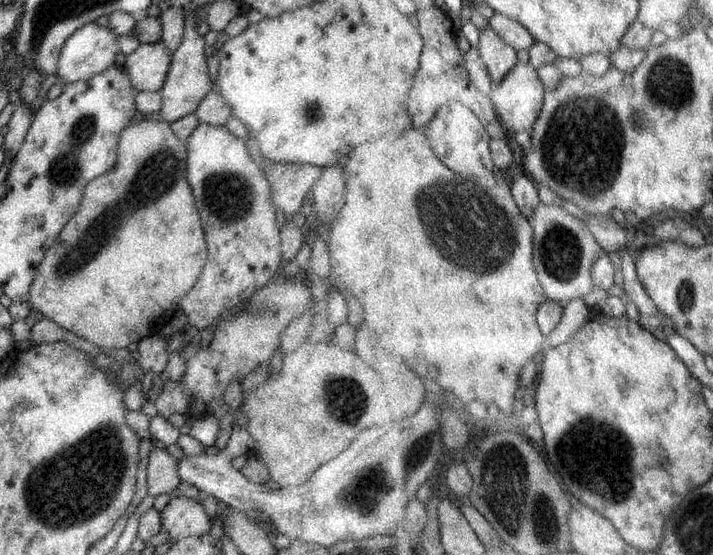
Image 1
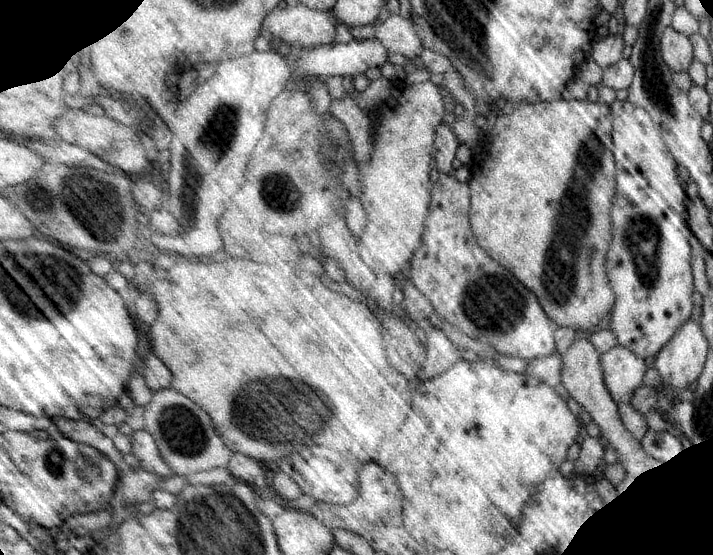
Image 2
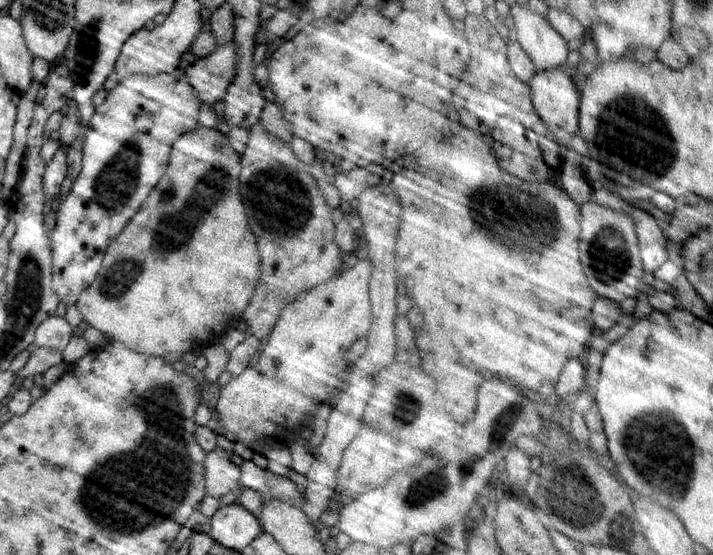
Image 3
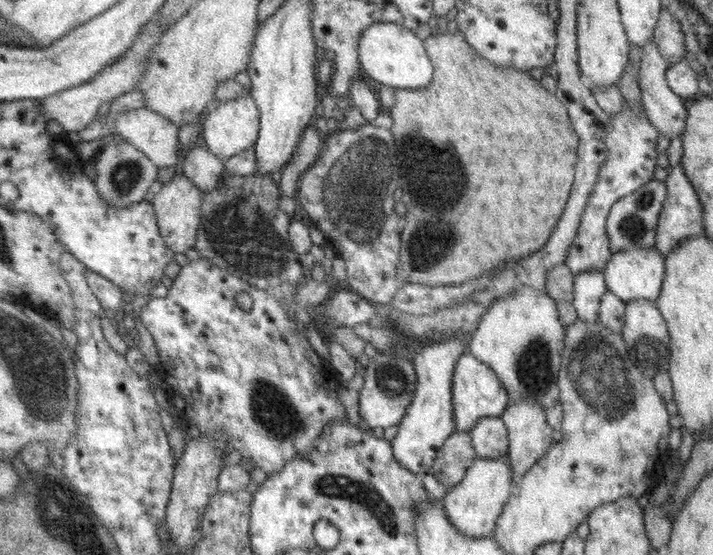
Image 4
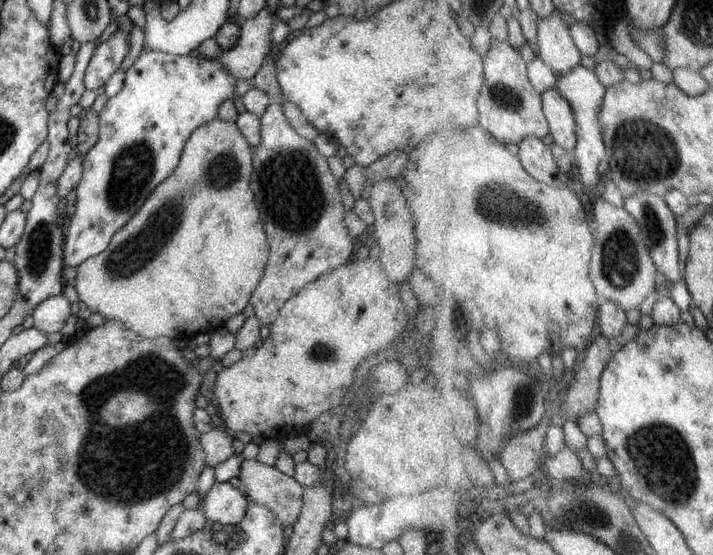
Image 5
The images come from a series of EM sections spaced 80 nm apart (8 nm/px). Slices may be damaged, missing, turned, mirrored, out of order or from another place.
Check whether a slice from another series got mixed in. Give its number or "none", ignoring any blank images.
4

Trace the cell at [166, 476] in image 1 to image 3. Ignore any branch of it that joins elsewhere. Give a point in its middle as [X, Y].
[222, 476]

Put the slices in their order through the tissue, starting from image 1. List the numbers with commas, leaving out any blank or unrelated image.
1, 2, 3, 5

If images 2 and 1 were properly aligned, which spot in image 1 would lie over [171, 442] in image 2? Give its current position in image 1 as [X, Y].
[576, 251]

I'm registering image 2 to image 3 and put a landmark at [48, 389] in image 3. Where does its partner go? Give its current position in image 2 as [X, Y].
[592, 24]

